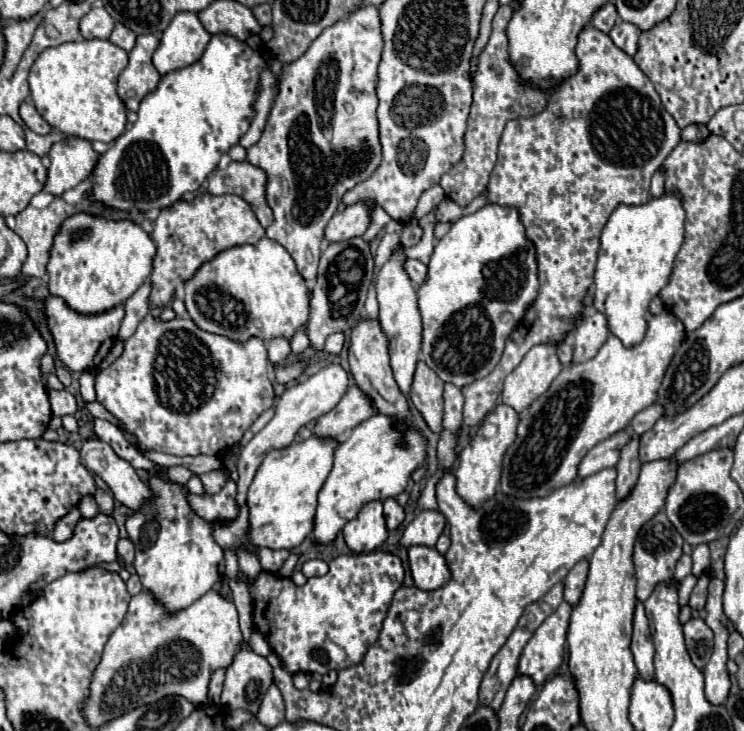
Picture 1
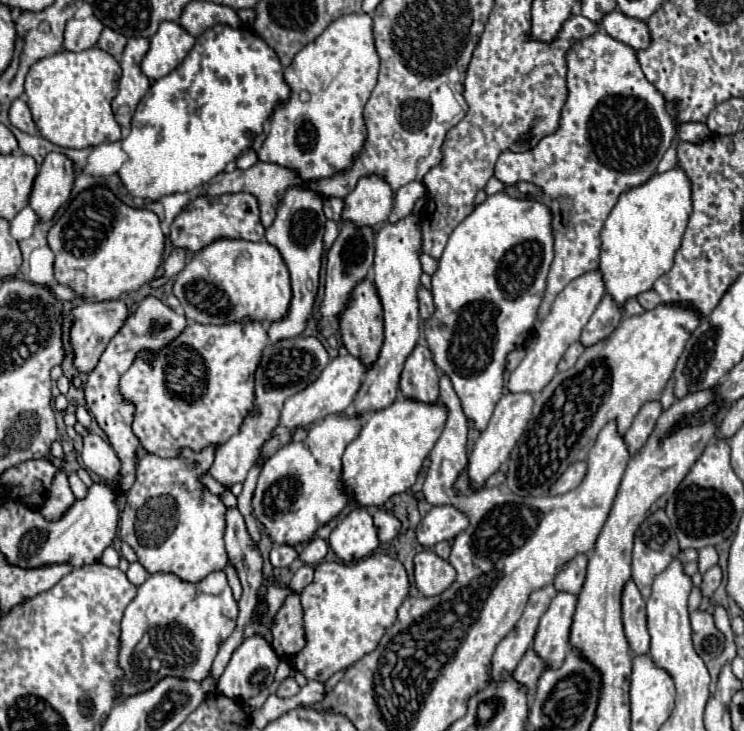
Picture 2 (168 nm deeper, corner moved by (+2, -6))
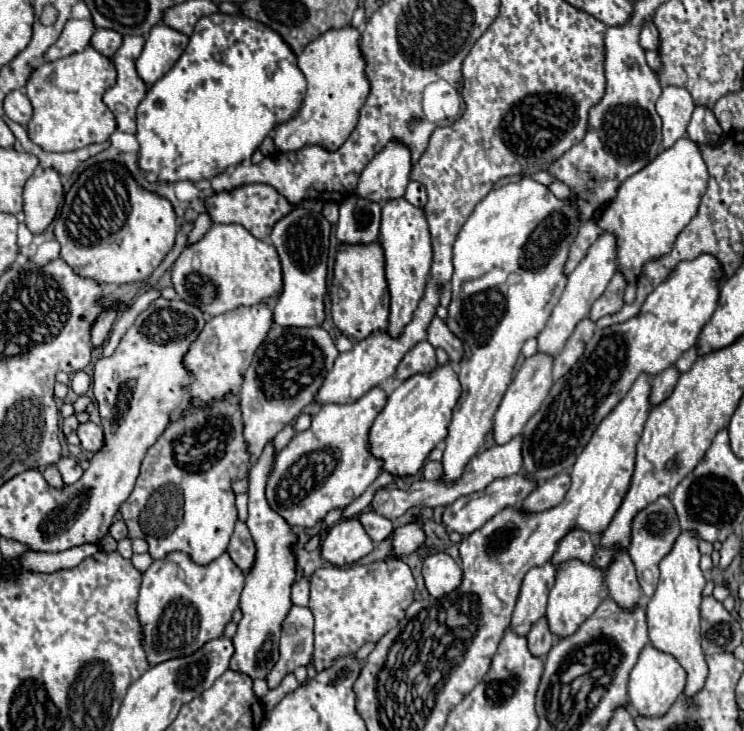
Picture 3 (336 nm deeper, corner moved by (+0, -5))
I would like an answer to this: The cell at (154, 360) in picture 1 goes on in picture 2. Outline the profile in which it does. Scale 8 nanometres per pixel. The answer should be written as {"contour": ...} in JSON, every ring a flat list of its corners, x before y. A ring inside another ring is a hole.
{"contour":[[258,320,228,322,228,324,198,324,192,322,182,336,162,348,158,356,138,356,130,370,120,380,120,392,128,400,134,400,134,434,140,438,142,448,158,456,176,456,180,448,188,446,194,452,208,444,224,444,240,428,240,422,254,406,254,368,258,368,258,356,266,346,266,328]]}

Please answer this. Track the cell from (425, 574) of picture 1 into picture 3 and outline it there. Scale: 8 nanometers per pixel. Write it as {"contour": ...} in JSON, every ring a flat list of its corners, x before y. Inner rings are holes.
{"contour":[[434,553,424,559,422,577,426,589,432,597,442,597,452,593,462,581,462,569,446,553]]}

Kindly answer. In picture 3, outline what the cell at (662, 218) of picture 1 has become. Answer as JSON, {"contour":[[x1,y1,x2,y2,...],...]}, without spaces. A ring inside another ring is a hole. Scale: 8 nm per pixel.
{"contour":[[688,137,678,139,672,149,662,151,652,163,622,183,616,199,602,211,598,225,616,239,616,263,626,283,638,281,644,263,660,259,672,251,678,233,696,215,706,183,708,171,700,149]]}

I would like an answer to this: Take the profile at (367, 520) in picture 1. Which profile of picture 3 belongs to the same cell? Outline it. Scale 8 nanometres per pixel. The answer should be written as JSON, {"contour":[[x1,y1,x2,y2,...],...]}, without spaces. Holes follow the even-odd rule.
{"contour":[[342,519,328,529,322,541,322,557,334,565,354,563,374,549,370,535,364,531,360,519]]}

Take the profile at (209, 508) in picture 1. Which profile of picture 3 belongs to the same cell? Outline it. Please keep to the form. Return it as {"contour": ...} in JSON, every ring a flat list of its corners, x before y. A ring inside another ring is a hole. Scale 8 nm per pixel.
{"contour":[[236,521,234,533,232,533,230,545,228,545,228,555,240,567,242,573,248,573,252,569,252,563,256,559,256,543,244,521]]}

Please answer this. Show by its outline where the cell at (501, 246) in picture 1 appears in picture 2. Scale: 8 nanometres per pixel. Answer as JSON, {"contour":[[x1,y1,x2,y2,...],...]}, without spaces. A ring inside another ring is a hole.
{"contour":[[506,192,488,196,474,208,450,234,438,270,432,276,432,296,436,312,424,324,428,348,432,350,436,366,450,376,454,390,462,402,462,410,470,426,482,432,494,412,496,402,504,394,506,356,522,346,534,332,538,306,544,296,546,278,554,260,554,234,550,208,538,200,512,198]]}

